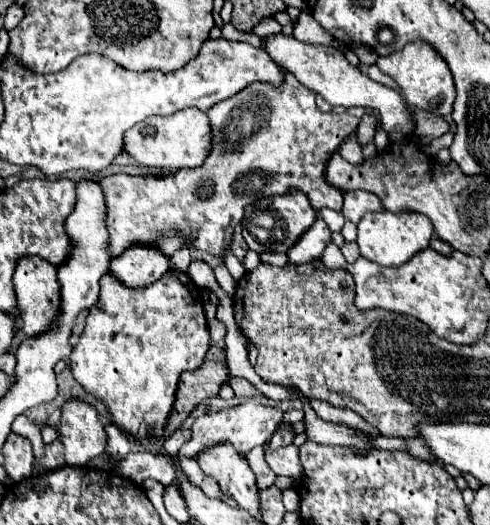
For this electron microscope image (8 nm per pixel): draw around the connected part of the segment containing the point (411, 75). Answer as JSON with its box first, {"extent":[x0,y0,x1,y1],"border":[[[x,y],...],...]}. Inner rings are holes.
{"extent":[376,39,456,117],"border":[[[422,39],[412,41],[404,45],[400,51],[394,51],[386,57],[378,57],[376,65],[380,67],[380,71],[390,75],[400,85],[406,97],[406,103],[410,107],[420,107],[438,117],[448,117],[452,113],[452,103],[456,99],[452,71],[448,69],[448,63],[438,55],[438,51],[430,43]]]}

